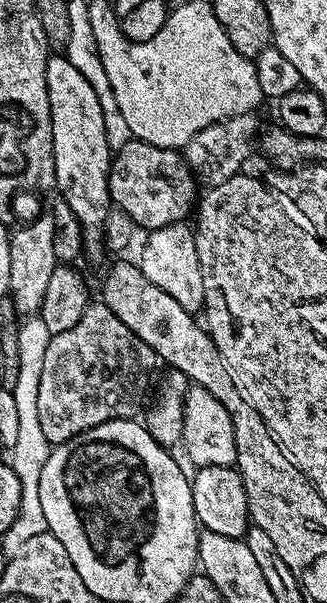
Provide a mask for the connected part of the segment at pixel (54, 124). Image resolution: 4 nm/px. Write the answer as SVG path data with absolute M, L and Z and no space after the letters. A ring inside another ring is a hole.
M51 56L47 59L47 100L51 102L51 140L55 156L56 193L75 212L81 225L80 241L85 242L85 250L91 257L97 258L103 254L103 231L105 217L109 215L111 203L109 200L109 163L111 151L107 144L107 128L103 124L103 108L99 108L99 96L95 96L95 88L87 84L87 80L64 56Z

